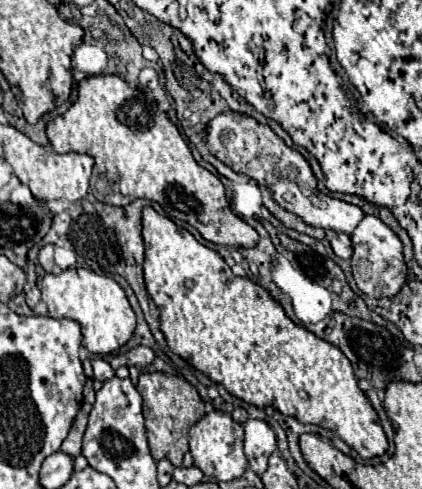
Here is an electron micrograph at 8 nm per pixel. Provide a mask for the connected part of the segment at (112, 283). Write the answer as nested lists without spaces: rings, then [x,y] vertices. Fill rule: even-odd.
[[[68,268],[58,276],[46,274],[42,278],[40,290],[52,318],[68,318],[80,324],[82,346],[92,354],[112,354],[130,340],[136,326],[136,314],[116,280],[86,268]]]

